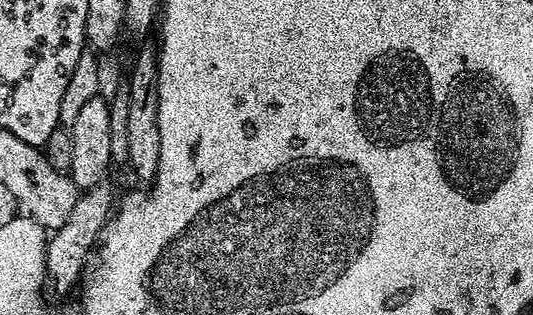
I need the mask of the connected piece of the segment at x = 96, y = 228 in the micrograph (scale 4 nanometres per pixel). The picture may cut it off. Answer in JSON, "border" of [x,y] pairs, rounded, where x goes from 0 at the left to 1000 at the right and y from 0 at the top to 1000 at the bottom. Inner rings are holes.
{"border":[[[191,575],[146,616],[141,663],[133,663],[133,689],[126,689],[126,714],[109,733],[98,737],[84,787],[84,854],[90,873],[88,898],[101,911],[111,933],[122,937],[137,908],[146,908],[144,883],[159,848],[159,819],[167,794],[176,784],[197,730],[197,711],[206,705],[216,670],[212,606],[203,594],[203,578]],[[206,679],[206,683],[205,683]],[[182,759],[182,762],[180,762]],[[144,898],[144,902],[143,902]]]}

